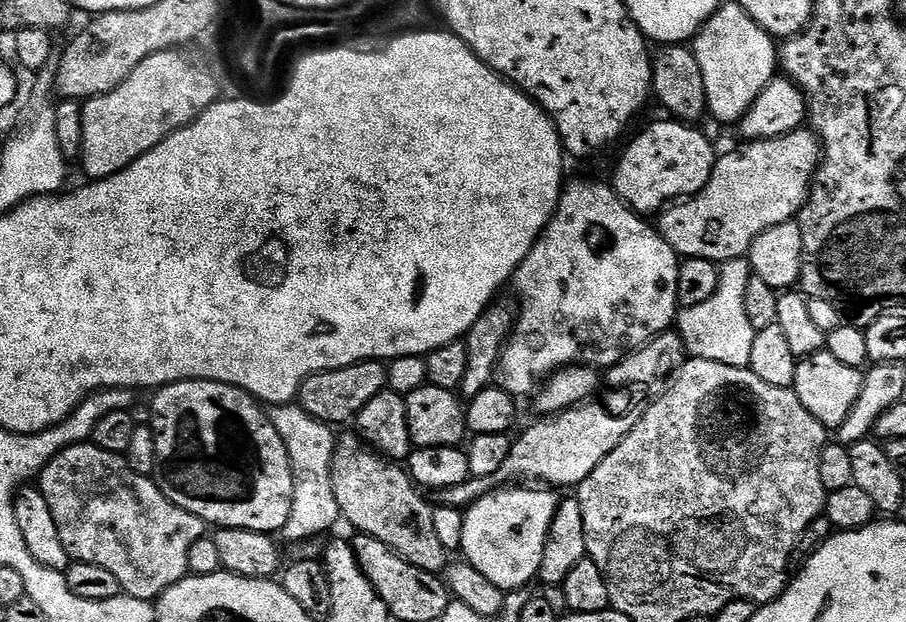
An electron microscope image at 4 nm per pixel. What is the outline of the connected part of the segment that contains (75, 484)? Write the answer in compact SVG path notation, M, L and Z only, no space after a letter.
M91 442L70 446L50 458L48 465L40 469L38 487L50 506L54 526L58 526L58 538L62 538L62 546L66 546L69 557L73 561L90 562L102 566L102 570L110 570L110 574L118 578L123 595L152 602L189 575L190 546L206 535L204 520L170 502L155 479L138 474L121 453L102 450Z

